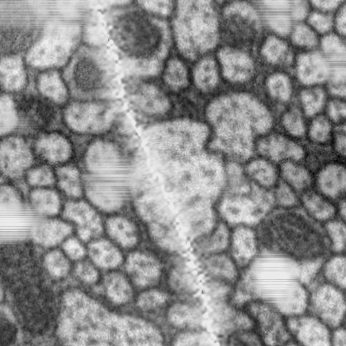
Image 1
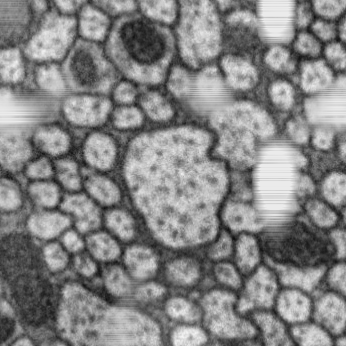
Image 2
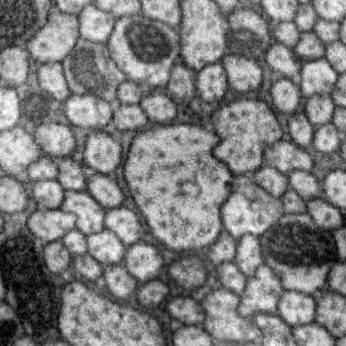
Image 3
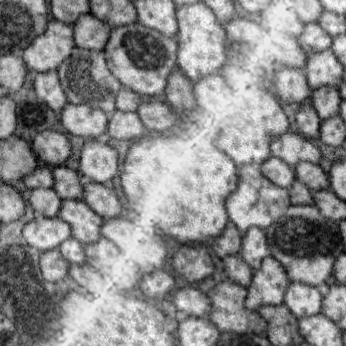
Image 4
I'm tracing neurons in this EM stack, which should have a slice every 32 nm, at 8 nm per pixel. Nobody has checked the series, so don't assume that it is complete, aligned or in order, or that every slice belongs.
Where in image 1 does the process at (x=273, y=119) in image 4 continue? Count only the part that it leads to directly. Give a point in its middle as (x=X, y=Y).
(x=237, y=118)

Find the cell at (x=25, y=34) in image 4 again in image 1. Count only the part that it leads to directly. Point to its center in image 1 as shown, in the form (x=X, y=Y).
(x=16, y=4)

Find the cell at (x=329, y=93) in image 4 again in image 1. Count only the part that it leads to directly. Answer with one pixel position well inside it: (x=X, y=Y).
(x=313, y=99)

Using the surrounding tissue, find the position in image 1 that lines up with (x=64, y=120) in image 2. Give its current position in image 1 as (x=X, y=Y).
(x=66, y=128)

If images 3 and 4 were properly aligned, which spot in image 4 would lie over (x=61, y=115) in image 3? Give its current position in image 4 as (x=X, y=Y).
(x=56, y=123)

